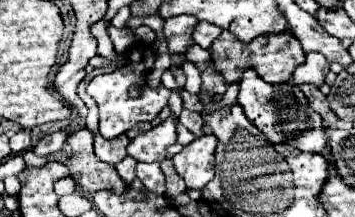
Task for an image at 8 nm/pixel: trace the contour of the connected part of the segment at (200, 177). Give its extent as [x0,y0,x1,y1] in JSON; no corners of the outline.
[173,135,215,189]

